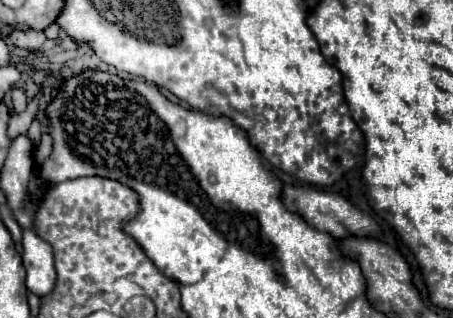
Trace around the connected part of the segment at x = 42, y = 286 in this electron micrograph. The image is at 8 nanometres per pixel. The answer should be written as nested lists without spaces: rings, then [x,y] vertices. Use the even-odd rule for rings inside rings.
[[[24,229],[22,237],[22,263],[26,267],[26,287],[42,297],[52,291],[56,283],[56,271],[54,271],[54,257],[52,247],[44,239],[40,239],[32,229]]]

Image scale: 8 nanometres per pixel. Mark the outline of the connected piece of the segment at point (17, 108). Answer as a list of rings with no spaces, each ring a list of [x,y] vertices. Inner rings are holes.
[[[16,87],[16,89],[12,89],[10,91],[10,95],[12,95],[12,113],[14,115],[18,115],[18,113],[22,113],[24,109],[26,109],[26,105],[28,105],[28,95],[26,95],[26,91],[24,89],[20,89],[20,87]]]

